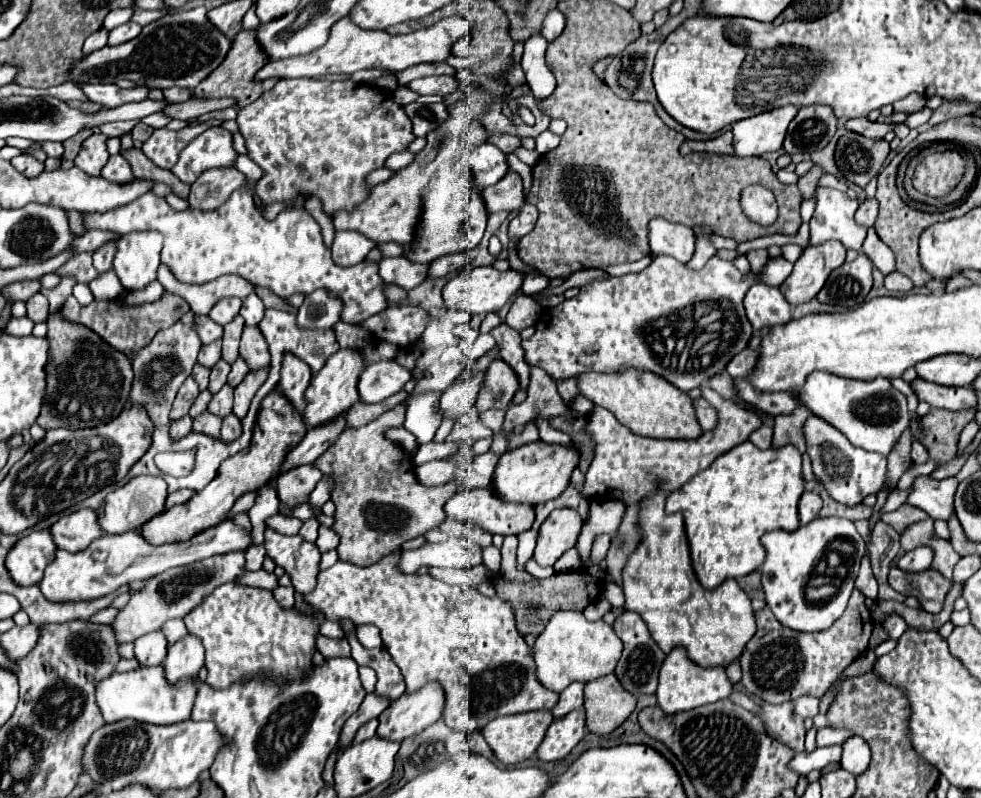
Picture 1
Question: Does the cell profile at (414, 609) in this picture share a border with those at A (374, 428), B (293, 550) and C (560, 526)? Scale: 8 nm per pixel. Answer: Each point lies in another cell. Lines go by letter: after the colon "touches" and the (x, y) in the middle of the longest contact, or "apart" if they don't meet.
A: touches (370, 564)
B: touches (315, 585)
C: apart

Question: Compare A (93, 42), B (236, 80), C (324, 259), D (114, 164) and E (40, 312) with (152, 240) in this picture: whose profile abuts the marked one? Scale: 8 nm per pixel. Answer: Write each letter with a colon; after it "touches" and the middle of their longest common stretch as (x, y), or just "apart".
A: apart
B: apart
C: touches (150, 230)
D: apart
E: apart

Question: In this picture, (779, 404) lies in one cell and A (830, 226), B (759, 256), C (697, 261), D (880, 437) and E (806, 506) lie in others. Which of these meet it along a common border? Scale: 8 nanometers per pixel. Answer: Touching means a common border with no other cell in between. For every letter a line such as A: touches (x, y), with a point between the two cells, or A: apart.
A: apart
B: apart
C: apart
D: touches (795, 397)
E: apart

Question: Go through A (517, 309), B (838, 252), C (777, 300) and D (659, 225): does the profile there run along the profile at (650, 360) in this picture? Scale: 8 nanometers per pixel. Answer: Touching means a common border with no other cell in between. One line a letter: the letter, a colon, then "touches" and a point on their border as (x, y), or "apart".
A: touches (539, 317)
B: touches (788, 276)
C: touches (745, 295)
D: touches (672, 257)

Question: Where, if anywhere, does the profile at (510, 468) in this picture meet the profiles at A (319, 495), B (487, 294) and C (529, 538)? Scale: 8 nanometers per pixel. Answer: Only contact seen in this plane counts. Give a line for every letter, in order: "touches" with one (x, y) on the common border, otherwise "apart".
A: apart
B: apart
C: apart

